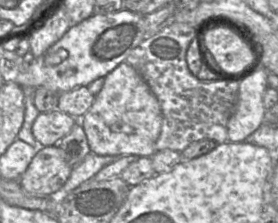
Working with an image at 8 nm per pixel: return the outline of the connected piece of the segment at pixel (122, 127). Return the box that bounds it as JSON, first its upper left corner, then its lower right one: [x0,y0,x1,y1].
[80,62,162,157]

